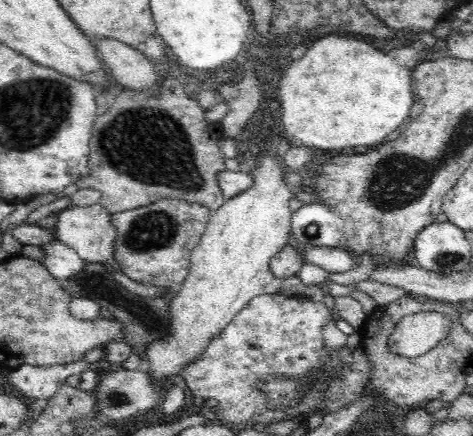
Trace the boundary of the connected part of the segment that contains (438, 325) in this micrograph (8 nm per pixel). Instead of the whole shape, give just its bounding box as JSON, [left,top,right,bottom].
[387,311,452,358]

